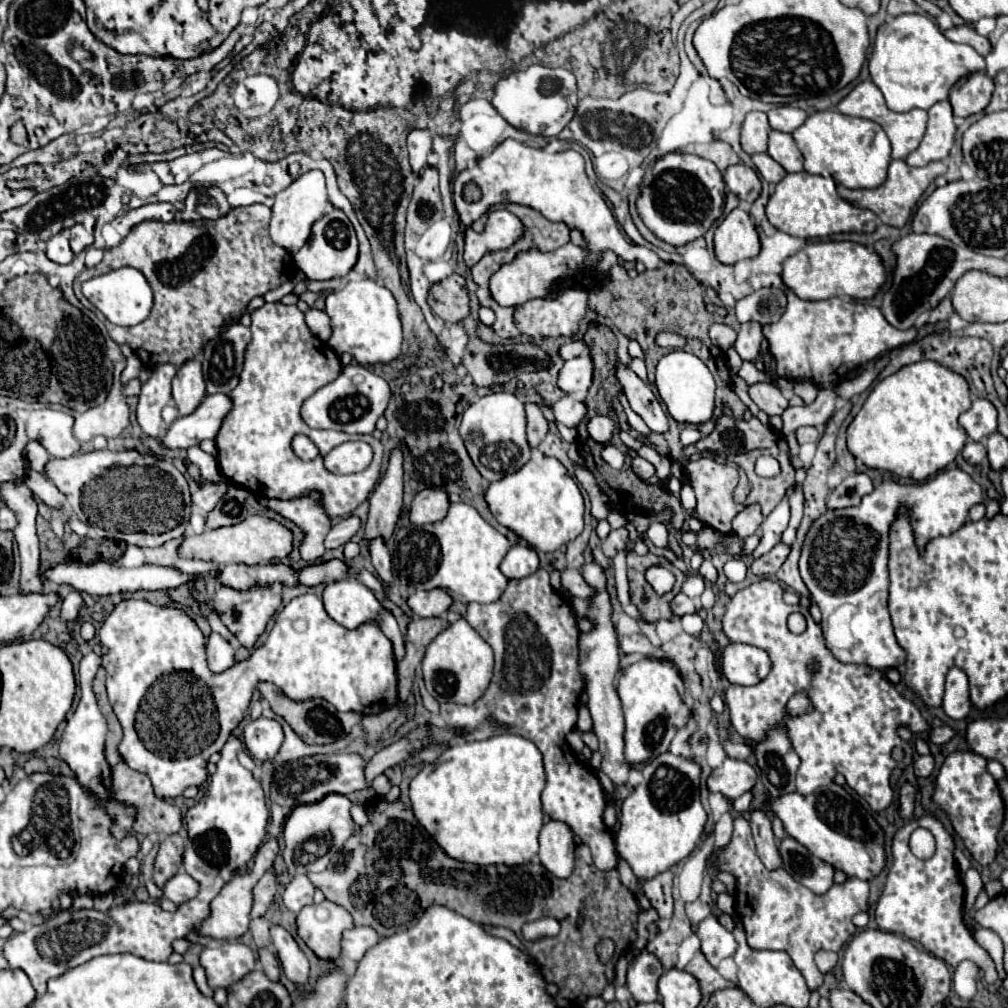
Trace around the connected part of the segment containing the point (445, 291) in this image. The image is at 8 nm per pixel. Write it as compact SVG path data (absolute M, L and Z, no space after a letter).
M451 274L449 278L435 284L429 292L431 310L445 322L461 322L469 316L469 296L465 278Z

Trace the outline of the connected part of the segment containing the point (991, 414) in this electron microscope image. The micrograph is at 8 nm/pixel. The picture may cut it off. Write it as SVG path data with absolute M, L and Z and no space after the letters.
M977 398L973 400L971 408L965 414L961 414L959 424L965 428L971 440L981 442L993 432L997 432L997 410L989 400Z

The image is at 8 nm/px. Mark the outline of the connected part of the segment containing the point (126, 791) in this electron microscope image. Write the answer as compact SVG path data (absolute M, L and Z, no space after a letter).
M119 762L111 768L111 782L113 782L113 796L117 800L133 804L137 808L137 820L135 820L135 826L133 826L135 834L141 834L141 836L147 836L151 832L177 834L181 830L181 810L175 804L169 804L167 800L157 798L153 794L151 780L145 774L131 770L125 762Z

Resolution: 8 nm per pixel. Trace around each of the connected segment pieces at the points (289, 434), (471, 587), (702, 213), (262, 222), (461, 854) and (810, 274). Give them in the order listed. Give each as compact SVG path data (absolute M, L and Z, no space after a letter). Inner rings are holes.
M281 302L265 304L251 312L251 334L253 340L245 352L245 368L237 388L231 392L233 410L225 418L217 434L217 464L223 478L235 482L257 498L279 498L295 500L309 496L311 492L321 494L319 506L329 518L341 518L351 514L375 488L381 476L383 444L373 436L349 436L345 432L315 430L301 420L301 404L321 386L333 382L341 372L339 356L313 336L303 320L303 312L297 306L285 306ZM295 434L305 434L325 456L335 446L347 440L369 442L373 448L373 460L369 468L357 474L333 474L325 468L323 458L303 462L295 458L291 440Z
M457 502L457 504L451 504L447 516L441 522L423 524L423 526L411 524L407 528L401 528L395 534L395 572L399 574L401 580L407 580L411 590L443 588L457 598L461 596L463 604L469 604L469 602L489 604L499 600L499 596L507 588L509 580L499 570L499 564L509 552L509 548L511 548L509 540L501 532L497 532L491 524L487 524L473 506L465 502Z
M665 154L647 170L637 198L637 212L645 226L663 242L683 246L701 238L723 214L725 182L717 166L695 154Z
M265 204L233 208L229 216L223 216L221 220L145 220L137 224L119 246L105 250L105 256L97 266L85 268L81 276L77 276L73 284L75 296L85 308L105 322L113 342L119 346L131 346L143 366L153 368L169 362L179 368L201 354L203 344L215 338L225 324L237 324L255 296L263 296L293 278L293 258L285 252L285 248L271 242L267 230L269 220L271 208ZM123 266L139 268L155 298L151 316L133 328L117 328L115 324L109 324L109 320L105 320L93 304L87 304L87 298L81 294L81 284L85 280Z
M499 734L481 742L459 742L433 766L433 772L423 766L411 780L409 800L419 824L449 858L475 866L521 866L537 856L545 770L541 752L531 740Z
M815 242L807 244L793 256L783 260L783 284L793 290L801 300L817 302L833 296L849 296L855 300L873 298L885 284L885 270L879 256L855 242Z

